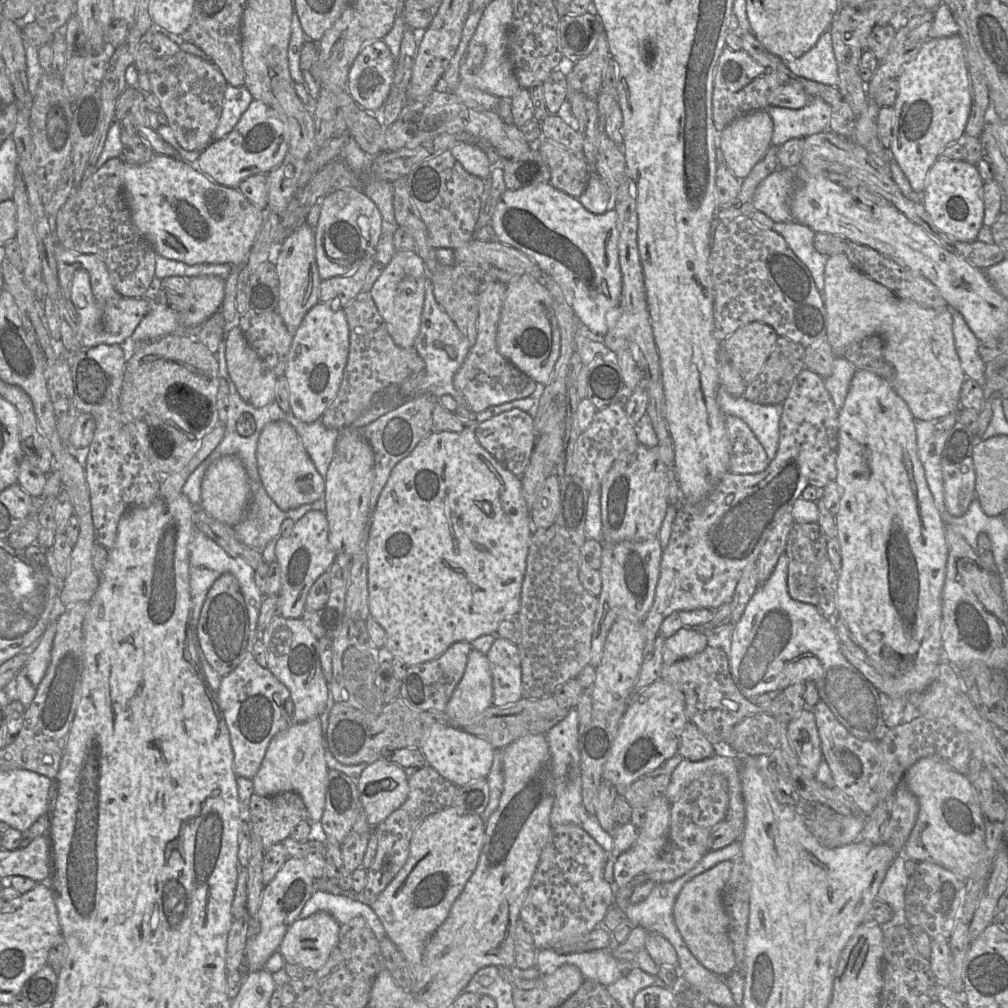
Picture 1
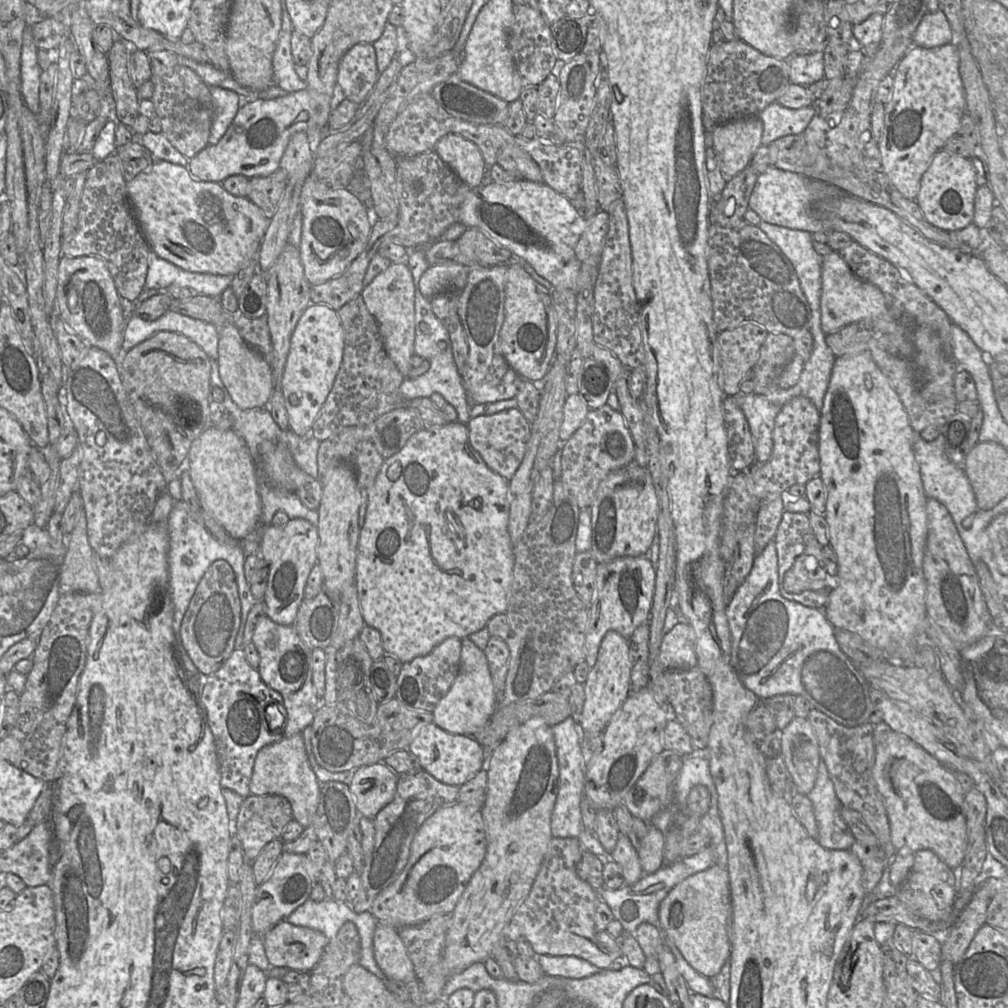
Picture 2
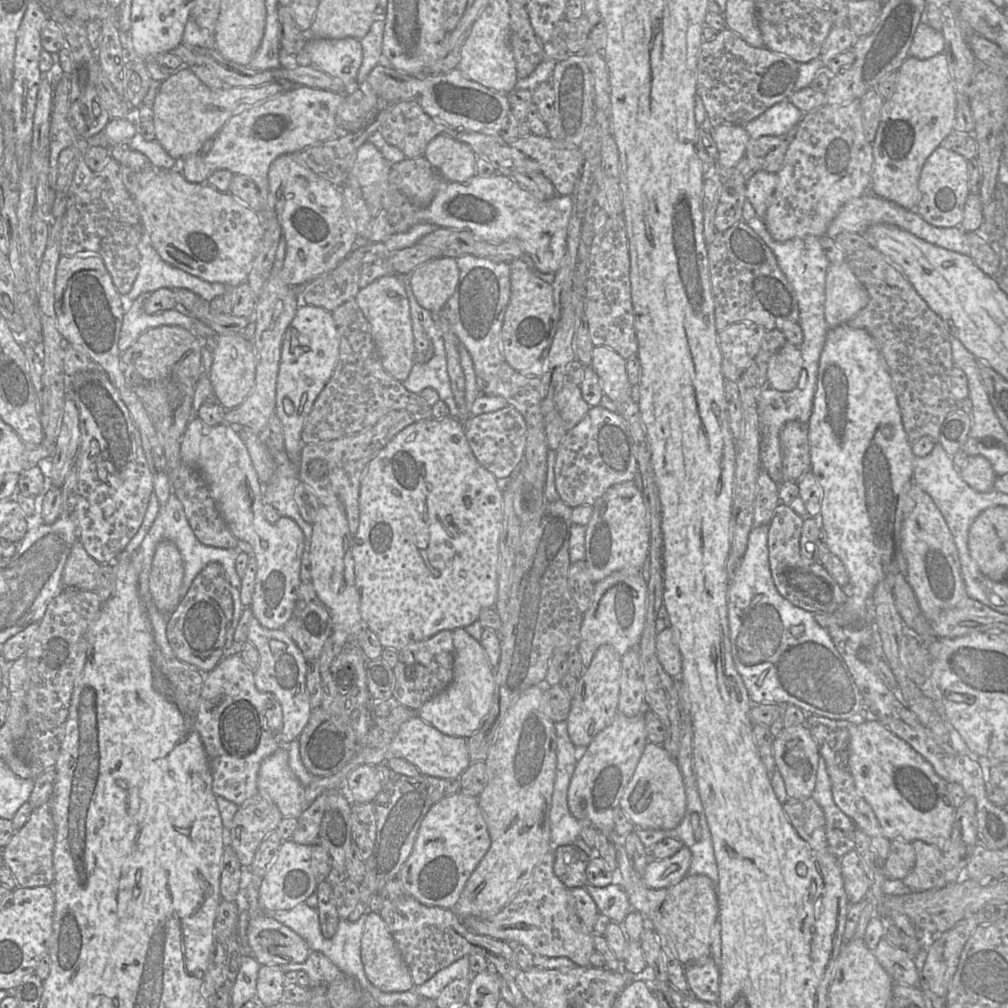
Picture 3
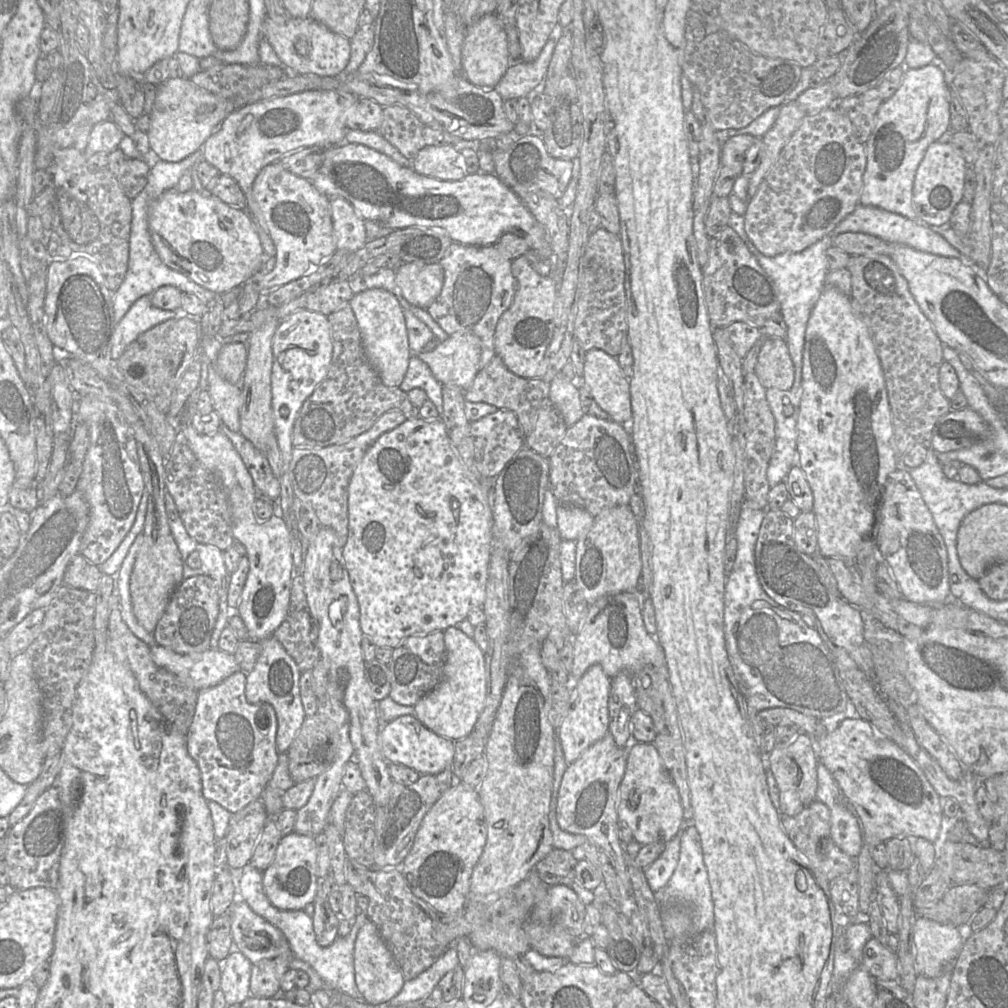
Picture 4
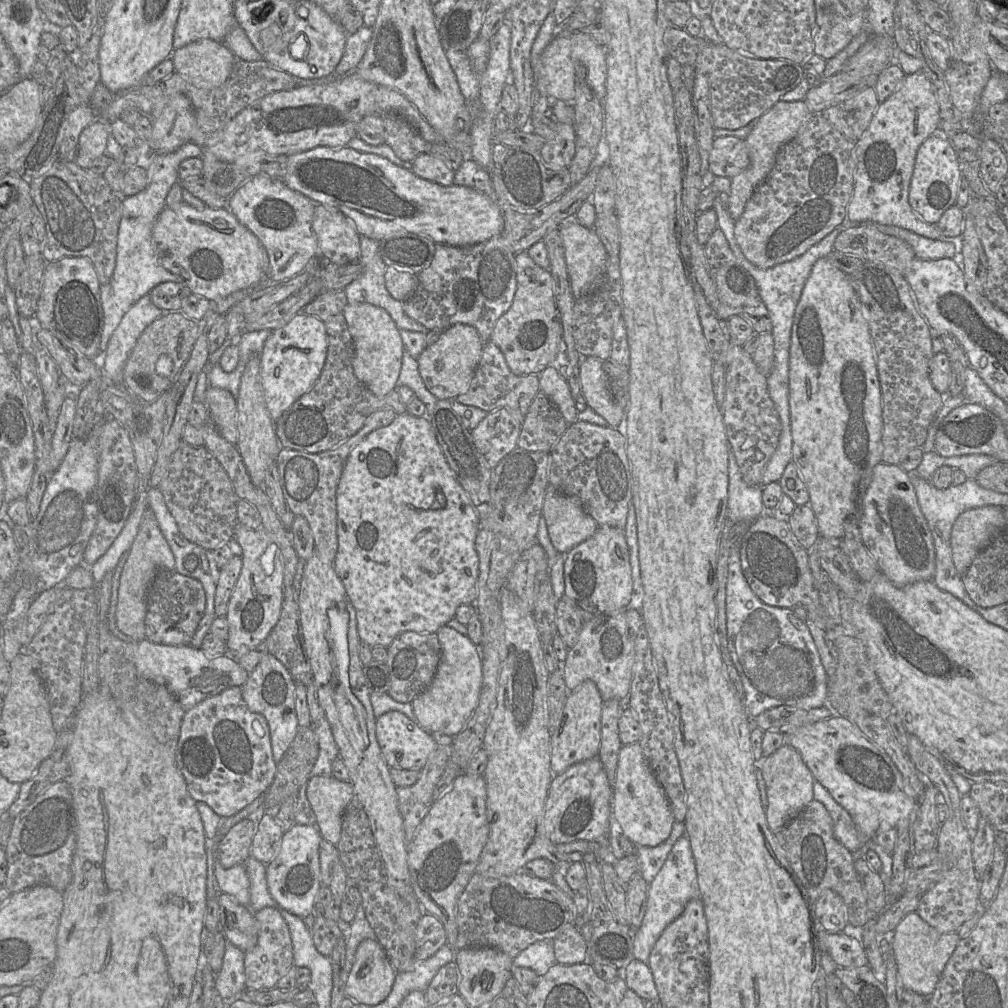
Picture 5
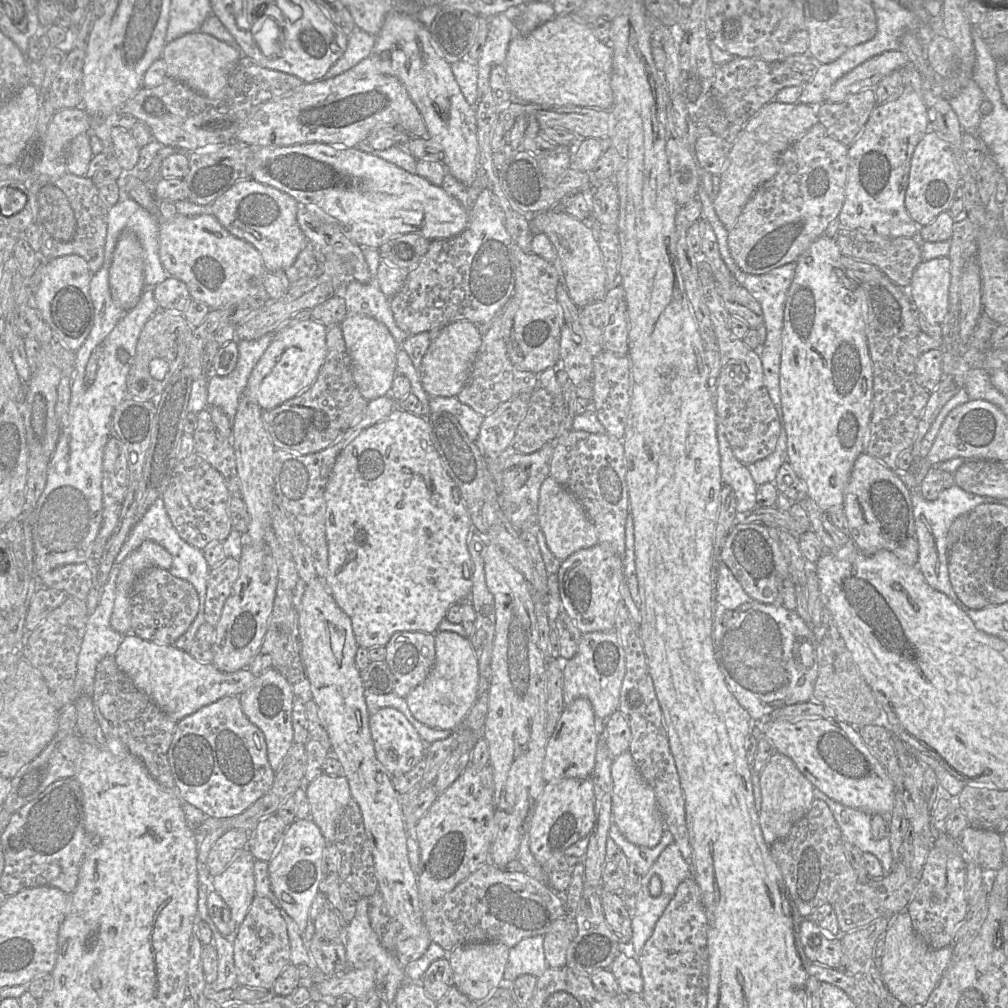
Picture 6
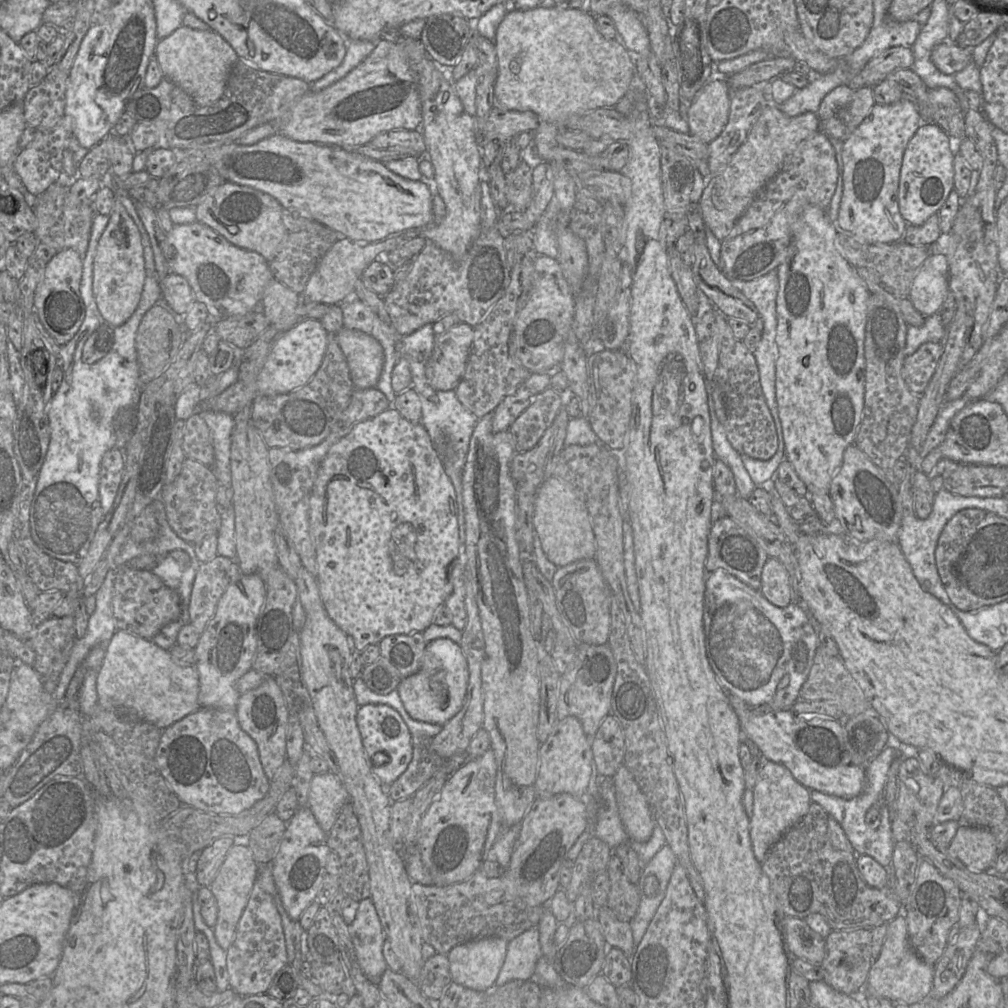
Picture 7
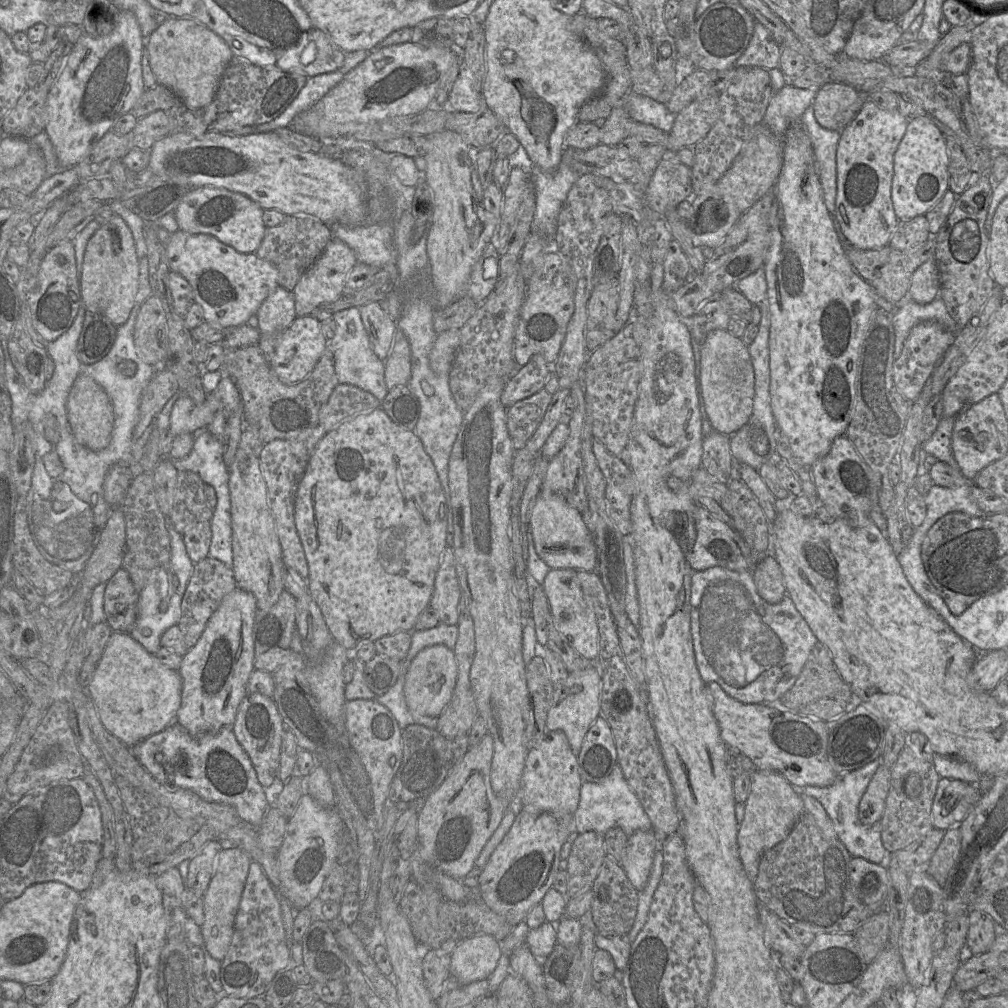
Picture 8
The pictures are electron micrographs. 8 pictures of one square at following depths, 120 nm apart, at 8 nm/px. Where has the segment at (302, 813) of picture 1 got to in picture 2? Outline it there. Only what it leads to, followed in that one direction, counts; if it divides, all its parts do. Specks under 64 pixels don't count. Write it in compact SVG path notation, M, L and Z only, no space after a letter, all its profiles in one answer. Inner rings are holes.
M249 795L244 798L237 816L235 837L241 843L246 862L252 863L270 841L280 839L284 828L291 820L293 820L291 804L283 796Z

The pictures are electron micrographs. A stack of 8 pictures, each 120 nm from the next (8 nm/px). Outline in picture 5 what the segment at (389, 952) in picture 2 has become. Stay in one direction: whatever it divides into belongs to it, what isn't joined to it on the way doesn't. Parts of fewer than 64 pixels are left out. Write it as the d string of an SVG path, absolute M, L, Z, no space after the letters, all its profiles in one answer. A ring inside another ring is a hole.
M365 939L346 979L345 996L358 1004L377 1005L390 994L396 973L378 940Z

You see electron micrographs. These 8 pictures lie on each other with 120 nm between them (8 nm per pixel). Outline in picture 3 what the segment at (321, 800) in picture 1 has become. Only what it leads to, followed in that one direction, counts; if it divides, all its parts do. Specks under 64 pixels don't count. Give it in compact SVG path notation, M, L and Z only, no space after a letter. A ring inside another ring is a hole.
M281 746L261 762L258 795L268 797L283 817L298 819L309 805L305 801L305 787L292 772L288 761L288 750Z

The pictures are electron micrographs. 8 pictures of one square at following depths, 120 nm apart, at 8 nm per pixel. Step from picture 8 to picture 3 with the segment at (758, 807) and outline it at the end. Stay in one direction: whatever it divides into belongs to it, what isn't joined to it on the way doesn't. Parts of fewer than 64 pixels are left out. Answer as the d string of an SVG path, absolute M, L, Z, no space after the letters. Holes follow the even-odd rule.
M805 725L783 728L781 732L774 737L772 750L776 770L783 778L788 798L797 800L810 798L816 785L820 755L817 743L809 729Z

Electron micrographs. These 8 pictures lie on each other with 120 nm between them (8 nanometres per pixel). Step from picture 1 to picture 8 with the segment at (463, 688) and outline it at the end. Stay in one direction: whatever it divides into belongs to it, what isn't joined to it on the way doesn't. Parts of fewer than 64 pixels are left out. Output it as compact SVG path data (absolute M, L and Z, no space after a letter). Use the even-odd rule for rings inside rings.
M443 644L428 646L411 661L404 676L404 696L412 713L438 717L449 703L457 679L453 650Z

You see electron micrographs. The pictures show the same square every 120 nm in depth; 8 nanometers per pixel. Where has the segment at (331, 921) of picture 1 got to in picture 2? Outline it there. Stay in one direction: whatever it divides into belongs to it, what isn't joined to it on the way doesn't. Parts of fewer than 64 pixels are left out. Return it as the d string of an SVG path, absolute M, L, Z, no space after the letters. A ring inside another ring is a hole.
M282 920L263 937L265 954L271 967L311 972L329 939L320 931Z

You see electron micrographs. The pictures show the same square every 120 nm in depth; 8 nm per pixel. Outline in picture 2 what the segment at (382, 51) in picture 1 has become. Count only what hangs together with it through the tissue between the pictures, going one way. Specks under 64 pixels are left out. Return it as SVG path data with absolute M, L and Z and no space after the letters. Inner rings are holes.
M362 42L354 45L339 62L339 95L362 104L373 89L379 74L373 44Z

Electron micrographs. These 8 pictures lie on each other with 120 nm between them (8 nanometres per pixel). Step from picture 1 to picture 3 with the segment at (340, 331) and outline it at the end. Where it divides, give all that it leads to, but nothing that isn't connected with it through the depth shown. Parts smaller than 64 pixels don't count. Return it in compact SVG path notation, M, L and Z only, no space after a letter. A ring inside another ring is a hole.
M300 302L283 337L276 389L276 414L283 425L285 450L290 460L297 466L304 444L301 434L305 420L315 400L333 375L339 357L339 347L339 334L332 312ZM285 398L289 398L294 404L293 415L285 413L283 405Z

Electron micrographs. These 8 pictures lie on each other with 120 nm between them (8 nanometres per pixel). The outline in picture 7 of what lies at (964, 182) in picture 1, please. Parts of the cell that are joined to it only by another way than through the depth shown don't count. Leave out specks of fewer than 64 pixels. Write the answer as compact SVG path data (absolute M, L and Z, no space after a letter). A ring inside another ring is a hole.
M922 123L909 140L903 154L898 186L898 205L903 219L908 225L922 225L930 216L937 214L954 189L954 141L939 126L932 123Z

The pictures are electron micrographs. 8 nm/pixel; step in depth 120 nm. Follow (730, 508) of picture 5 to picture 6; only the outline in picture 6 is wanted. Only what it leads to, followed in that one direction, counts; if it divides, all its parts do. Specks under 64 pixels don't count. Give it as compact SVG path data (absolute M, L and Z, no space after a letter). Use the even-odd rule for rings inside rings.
M717 415L717 438L719 444L721 477L723 484L729 485L735 494L736 509L745 514L757 507L757 484L747 466L740 462L726 438L724 426Z

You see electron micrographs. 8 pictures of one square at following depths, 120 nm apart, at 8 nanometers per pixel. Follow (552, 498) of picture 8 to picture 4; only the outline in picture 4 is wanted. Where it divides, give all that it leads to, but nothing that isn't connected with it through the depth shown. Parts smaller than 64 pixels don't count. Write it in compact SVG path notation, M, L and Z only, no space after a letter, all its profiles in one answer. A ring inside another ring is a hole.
M559 504L556 511L556 529L562 540L577 541L594 523L594 516L578 506Z

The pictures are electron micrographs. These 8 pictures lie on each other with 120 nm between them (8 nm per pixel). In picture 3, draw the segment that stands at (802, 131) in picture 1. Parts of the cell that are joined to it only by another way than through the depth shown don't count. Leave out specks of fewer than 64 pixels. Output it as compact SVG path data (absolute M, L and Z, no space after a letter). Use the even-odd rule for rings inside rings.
M783 100L742 126L750 139L762 136L785 137L796 128L804 114L806 113L800 111L789 100Z

